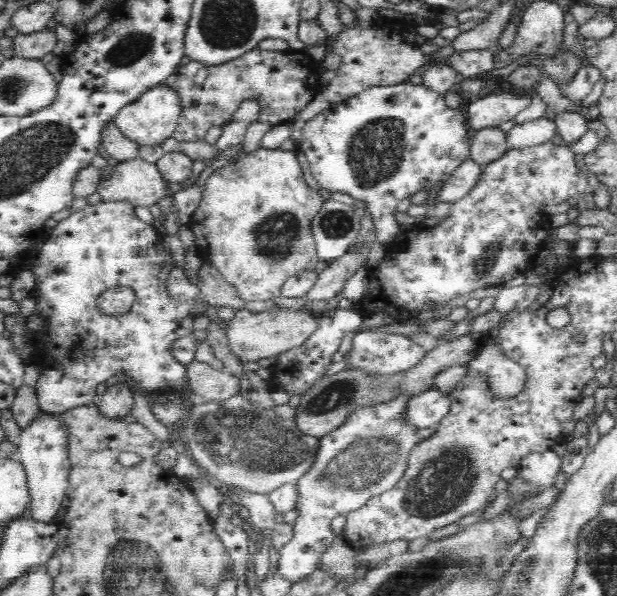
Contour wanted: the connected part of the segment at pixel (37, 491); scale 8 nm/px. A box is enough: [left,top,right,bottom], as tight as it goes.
[16,410,72,524]

